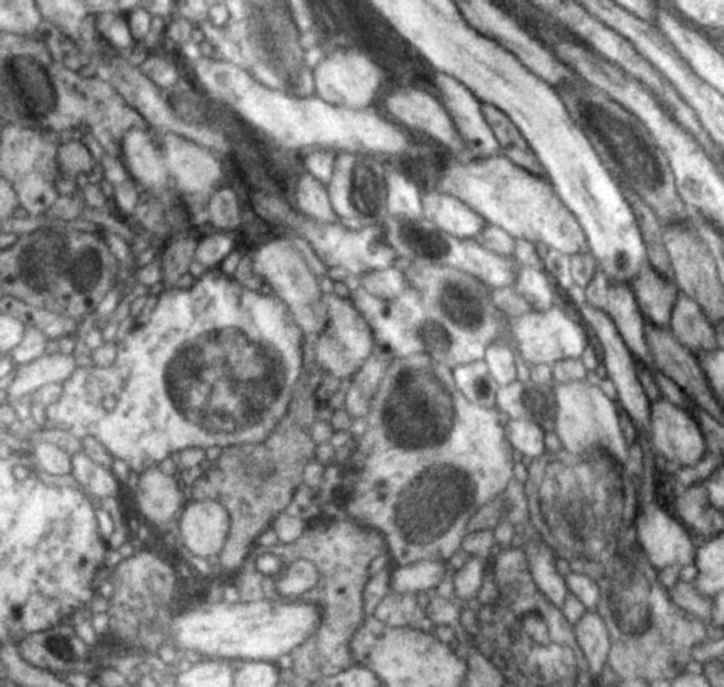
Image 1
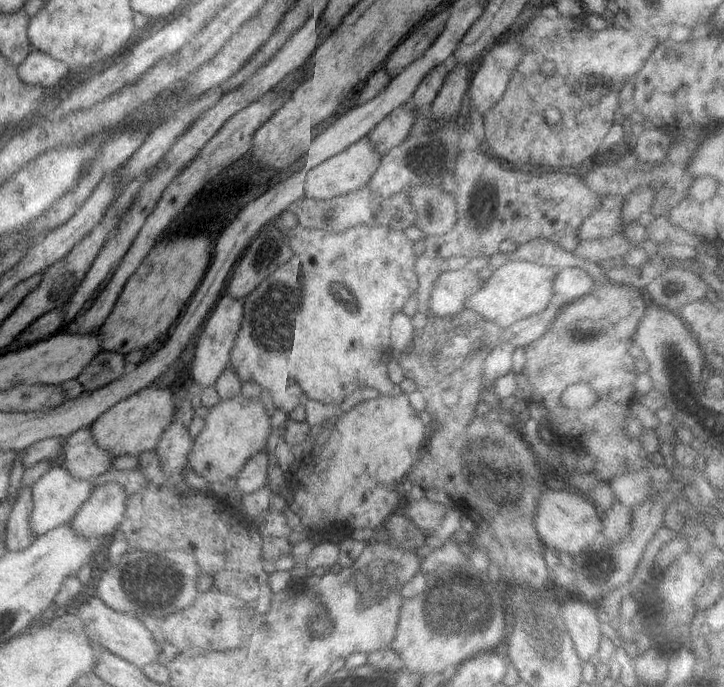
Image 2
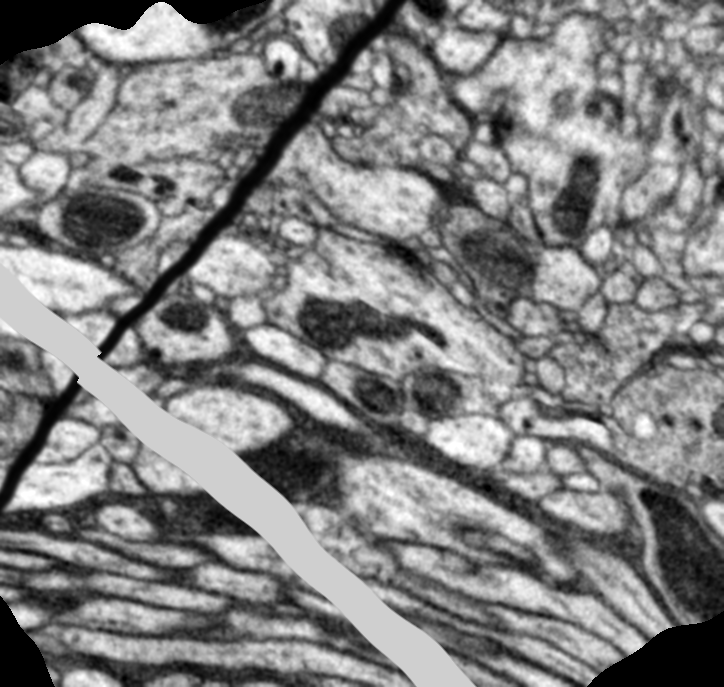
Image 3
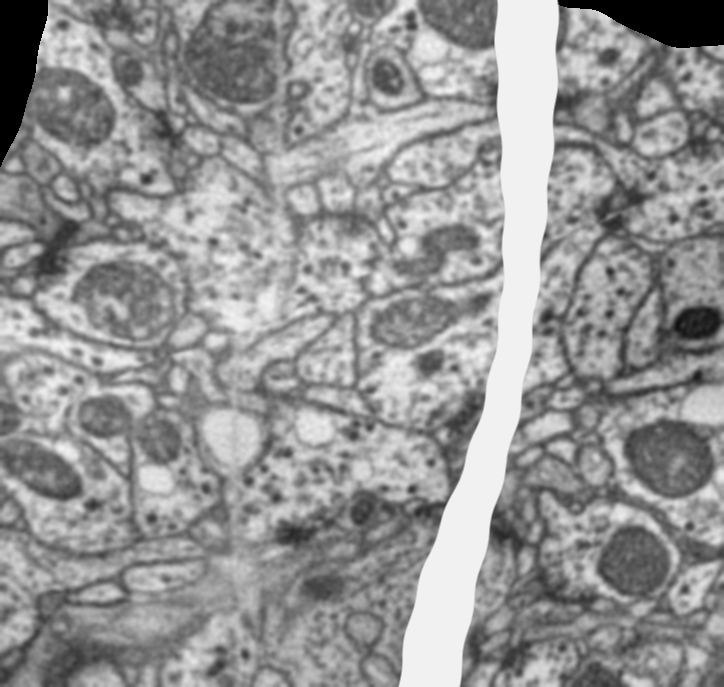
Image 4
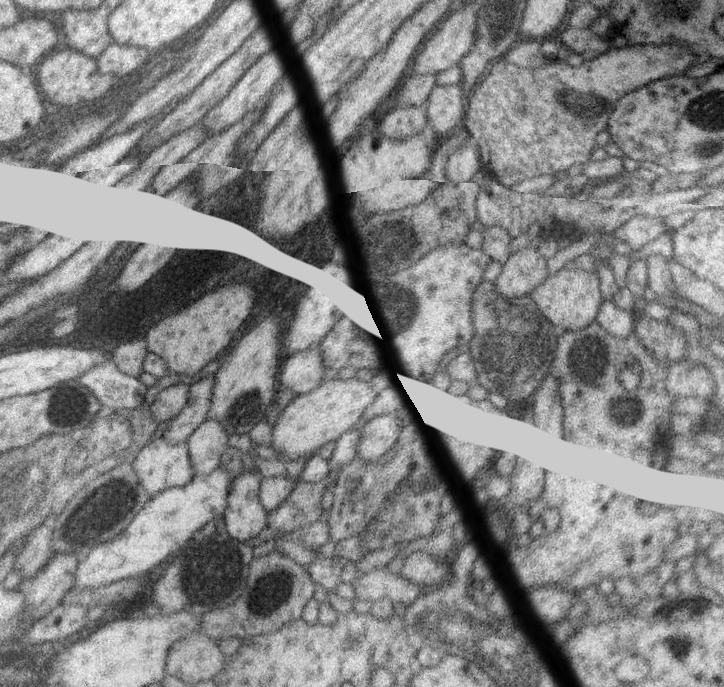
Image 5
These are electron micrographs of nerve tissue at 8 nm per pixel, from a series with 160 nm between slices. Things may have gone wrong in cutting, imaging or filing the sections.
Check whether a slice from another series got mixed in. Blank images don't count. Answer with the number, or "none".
4

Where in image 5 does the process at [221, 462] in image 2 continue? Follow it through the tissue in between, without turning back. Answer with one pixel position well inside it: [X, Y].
[324, 415]

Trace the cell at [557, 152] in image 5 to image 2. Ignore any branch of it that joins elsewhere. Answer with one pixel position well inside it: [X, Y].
[590, 64]

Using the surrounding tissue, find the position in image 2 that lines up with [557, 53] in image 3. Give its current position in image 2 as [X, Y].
[629, 456]

